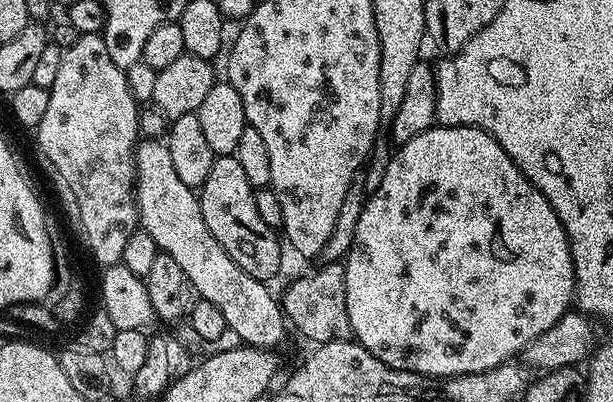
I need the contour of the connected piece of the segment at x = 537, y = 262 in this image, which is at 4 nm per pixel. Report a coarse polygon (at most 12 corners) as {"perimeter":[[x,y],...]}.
{"perimeter":[[486,130],[393,152],[343,267],[390,368],[484,373],[569,312],[568,236]]}

